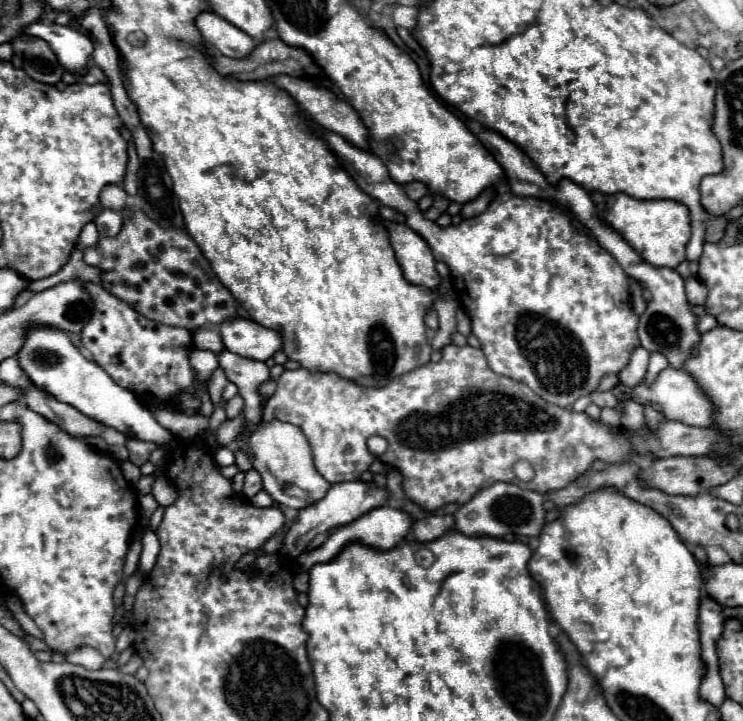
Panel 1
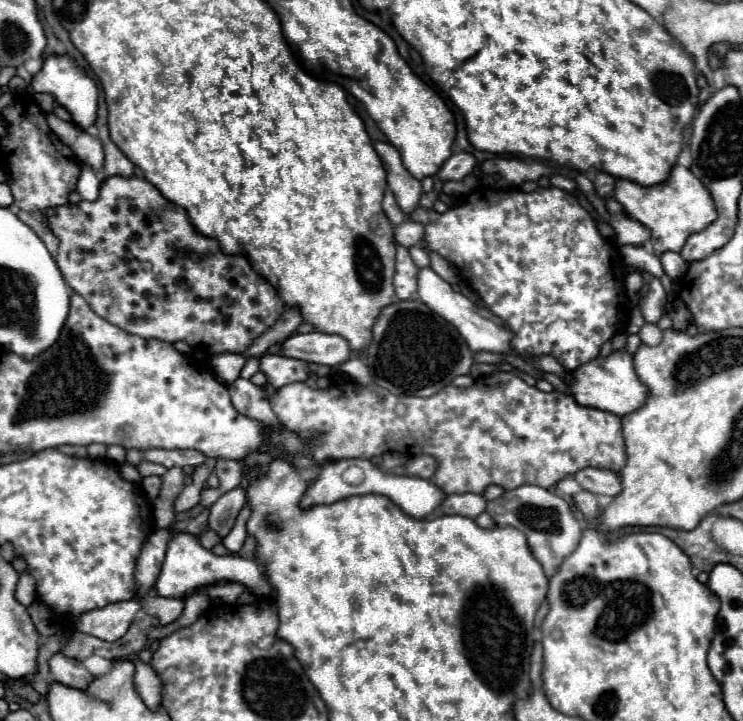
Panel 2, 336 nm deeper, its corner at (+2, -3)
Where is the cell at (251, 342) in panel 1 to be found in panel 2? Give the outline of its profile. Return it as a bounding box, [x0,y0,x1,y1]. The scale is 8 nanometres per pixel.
[280,332,352,366]

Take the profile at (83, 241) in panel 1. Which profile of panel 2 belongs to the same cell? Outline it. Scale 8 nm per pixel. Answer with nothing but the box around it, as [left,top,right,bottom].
[76,166,100,202]

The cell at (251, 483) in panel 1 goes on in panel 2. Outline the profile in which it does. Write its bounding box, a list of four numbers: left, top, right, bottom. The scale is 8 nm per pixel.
[208,486,246,538]

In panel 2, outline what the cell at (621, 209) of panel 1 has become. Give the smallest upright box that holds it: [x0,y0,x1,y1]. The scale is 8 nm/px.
[614,166,716,256]

